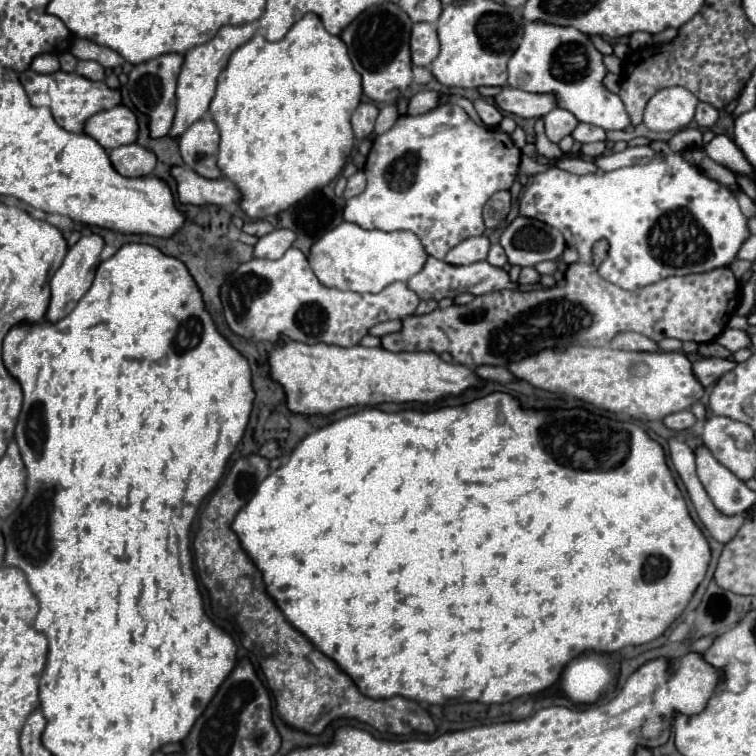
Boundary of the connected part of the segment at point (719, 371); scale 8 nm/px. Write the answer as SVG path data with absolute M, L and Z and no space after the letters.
M699 359L693 363L693 375L703 387L711 387L723 373L731 371L737 363L729 359Z

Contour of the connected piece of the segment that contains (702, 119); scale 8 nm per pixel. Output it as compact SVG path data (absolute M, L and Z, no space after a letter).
M699 103L697 111L695 111L695 121L699 123L699 127L713 127L717 121L717 109L709 103Z

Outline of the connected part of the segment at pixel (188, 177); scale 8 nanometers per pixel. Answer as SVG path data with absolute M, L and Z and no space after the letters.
M171 167L181 205L231 205L239 201L239 191L227 179L205 179L185 167Z

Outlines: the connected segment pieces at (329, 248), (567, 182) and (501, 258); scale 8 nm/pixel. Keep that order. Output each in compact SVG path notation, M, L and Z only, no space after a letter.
M343 221L327 231L309 251L309 267L325 287L379 293L395 281L409 281L425 265L427 253L413 231L365 231L355 223Z
M681 153L655 155L645 165L631 165L603 175L573 175L551 167L533 177L533 183L523 189L519 199L519 215L543 221L559 229L569 245L573 245L583 263L593 263L593 245L599 239L609 241L605 261L597 267L599 275L621 289L639 289L671 275L705 273L729 265L741 243L749 237L747 217L741 213L735 195L705 177Z
M491 245L489 255L487 255L487 261L489 261L493 267L503 267L503 265L507 263L507 259L505 259L505 251L501 251L499 245Z

